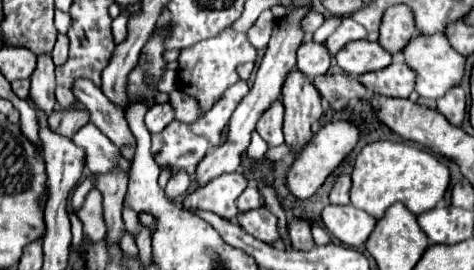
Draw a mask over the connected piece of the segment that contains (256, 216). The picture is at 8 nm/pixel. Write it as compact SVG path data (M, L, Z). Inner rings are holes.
M260 207L260 209L254 209L250 213L238 213L238 225L250 233L252 237L256 237L258 241L264 241L264 243L272 243L272 241L278 241L278 231L276 231L276 217L266 209L266 207Z

